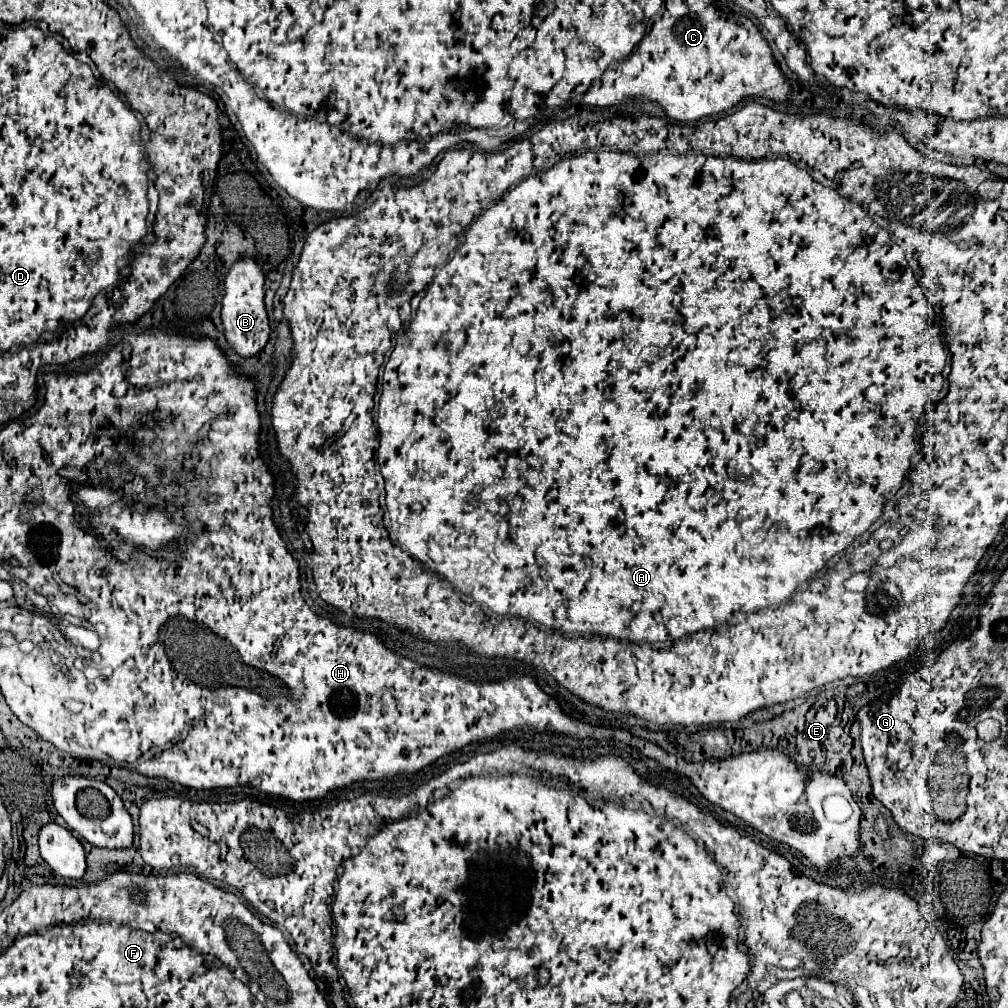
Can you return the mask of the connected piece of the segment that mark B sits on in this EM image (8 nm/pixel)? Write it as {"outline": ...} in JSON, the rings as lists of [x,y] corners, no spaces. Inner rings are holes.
{"outline":[[[242,254],[228,270],[224,278],[224,298],[222,298],[222,322],[224,334],[234,352],[244,358],[258,354],[270,336],[268,314],[264,308],[264,270],[256,262],[256,258]]]}

